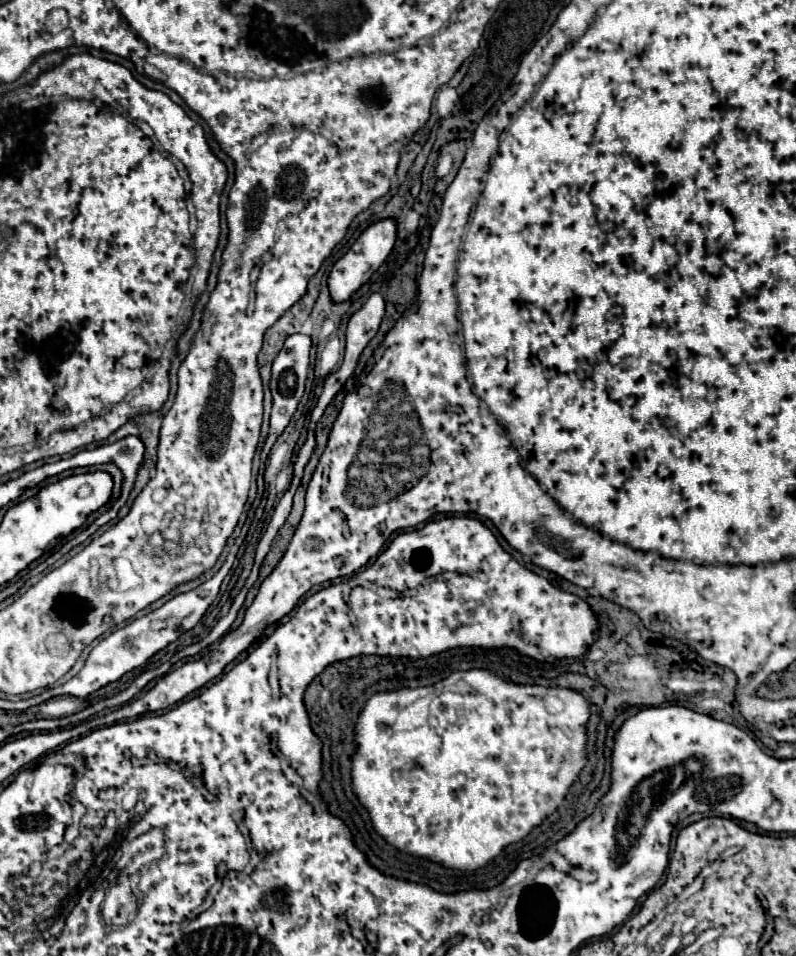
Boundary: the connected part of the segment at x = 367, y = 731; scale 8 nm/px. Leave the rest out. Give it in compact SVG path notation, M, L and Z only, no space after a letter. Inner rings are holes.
M489 669L453 671L429 687L379 691L367 699L355 723L351 787L367 809L375 833L389 845L447 869L477 871L507 845L527 837L563 803L587 765L589 715L589 699L581 691L523 685ZM429 693L431 705L425 723L401 729L399 715Z

